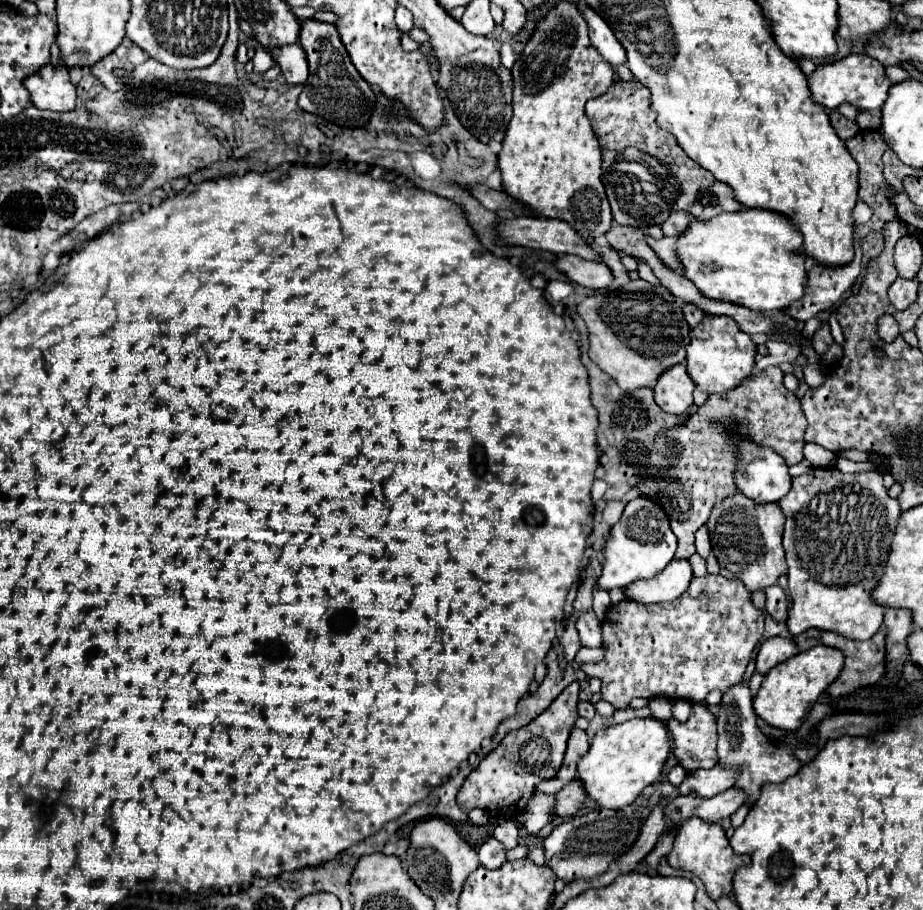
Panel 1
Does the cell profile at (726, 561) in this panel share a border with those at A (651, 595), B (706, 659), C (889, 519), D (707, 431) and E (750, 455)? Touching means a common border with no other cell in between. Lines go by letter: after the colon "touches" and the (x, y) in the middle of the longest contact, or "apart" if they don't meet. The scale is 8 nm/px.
A: apart
B: touches (743, 584)
C: touches (782, 538)
D: touches (719, 503)
E: touches (755, 502)

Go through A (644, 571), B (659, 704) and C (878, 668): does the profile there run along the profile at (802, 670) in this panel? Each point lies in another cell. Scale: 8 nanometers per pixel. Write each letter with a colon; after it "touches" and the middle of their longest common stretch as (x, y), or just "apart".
A: apart
B: apart
C: touches (839, 650)

